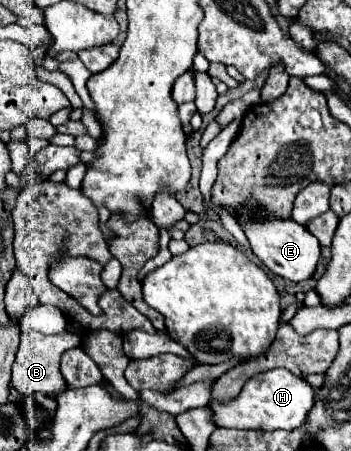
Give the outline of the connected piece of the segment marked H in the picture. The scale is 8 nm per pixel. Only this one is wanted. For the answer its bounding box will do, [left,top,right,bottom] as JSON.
[207,369,315,431]

